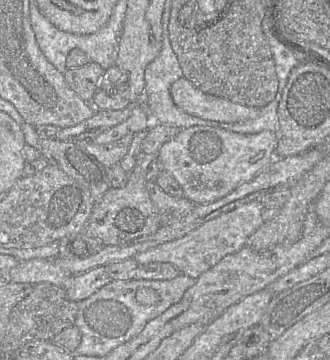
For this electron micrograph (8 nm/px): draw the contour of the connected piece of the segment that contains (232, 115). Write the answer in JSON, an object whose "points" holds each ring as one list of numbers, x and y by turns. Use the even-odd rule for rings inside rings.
{"points":[[184,77,171,84,170,93,178,108,205,120,234,123,253,119,260,111,260,107,235,103,226,98,205,93]]}

